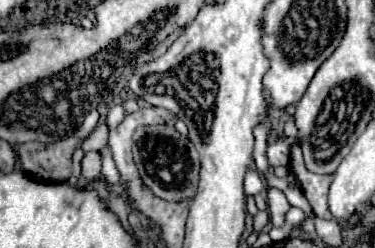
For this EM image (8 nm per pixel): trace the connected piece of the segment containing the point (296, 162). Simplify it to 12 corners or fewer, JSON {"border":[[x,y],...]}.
{"border":[[299,144],[291,148],[291,168],[303,194],[321,218],[327,208],[331,176],[307,172]]}

